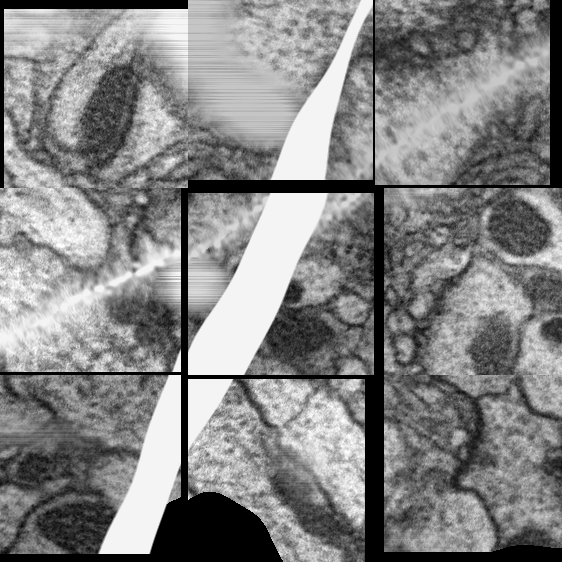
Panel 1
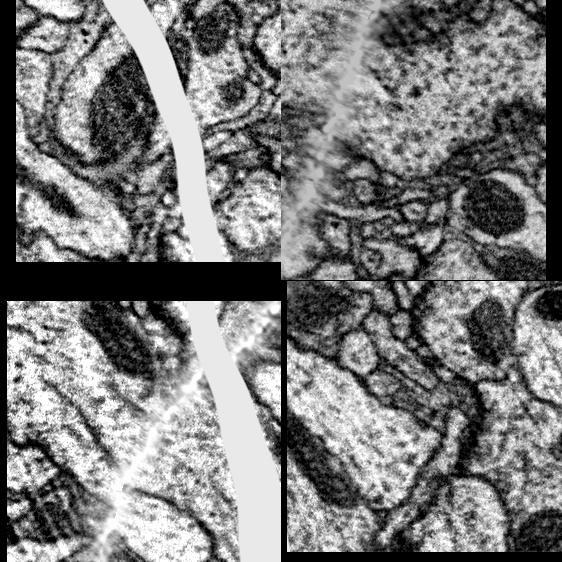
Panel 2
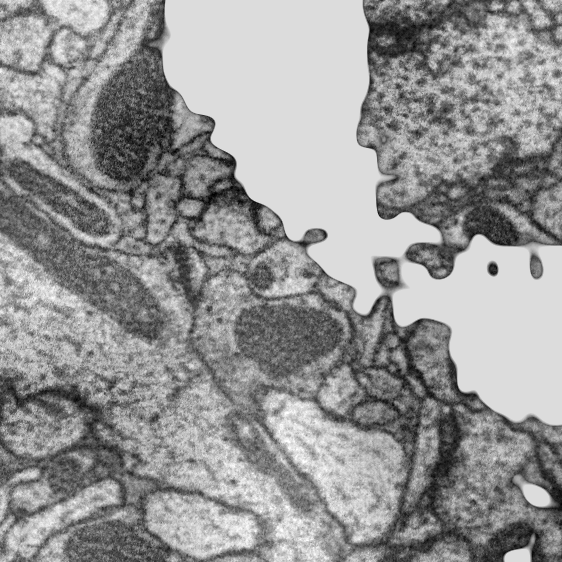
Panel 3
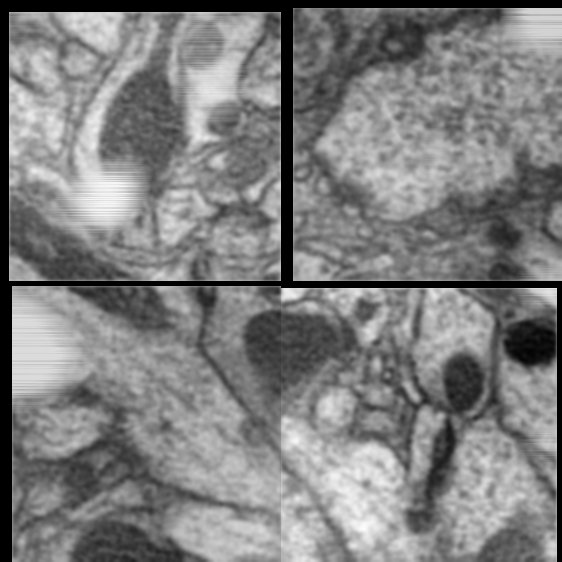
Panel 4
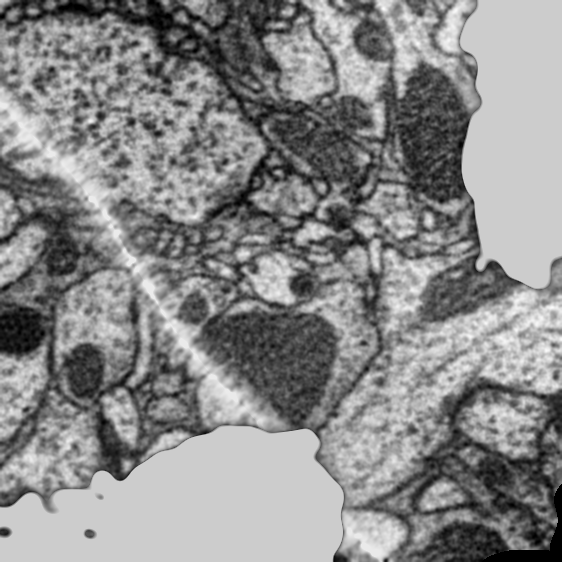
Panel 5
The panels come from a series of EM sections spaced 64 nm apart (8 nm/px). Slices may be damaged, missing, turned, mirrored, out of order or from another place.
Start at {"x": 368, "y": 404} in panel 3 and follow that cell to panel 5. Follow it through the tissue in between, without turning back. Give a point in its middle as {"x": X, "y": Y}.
{"x": 169, "y": 409}

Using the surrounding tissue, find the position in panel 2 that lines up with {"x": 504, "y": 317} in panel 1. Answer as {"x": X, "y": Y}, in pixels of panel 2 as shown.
{"x": 498, "y": 289}

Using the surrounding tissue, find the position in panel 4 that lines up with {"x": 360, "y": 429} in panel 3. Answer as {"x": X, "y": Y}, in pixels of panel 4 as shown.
{"x": 354, "y": 436}

